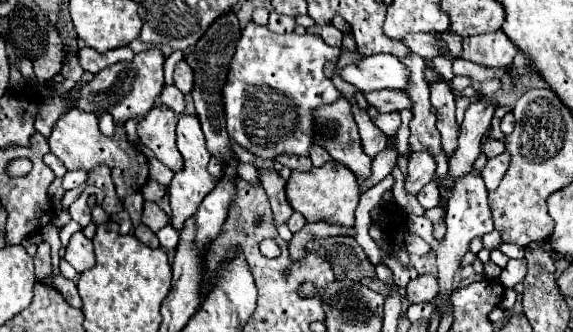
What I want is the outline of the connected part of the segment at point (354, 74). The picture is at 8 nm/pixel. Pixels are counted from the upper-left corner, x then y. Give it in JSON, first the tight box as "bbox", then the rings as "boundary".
{"bbox":[338,54,408,92],"boundary":[[[374,54],[374,56],[366,56],[356,60],[354,64],[344,66],[342,70],[338,70],[338,76],[342,80],[346,80],[348,84],[356,86],[362,92],[372,92],[372,90],[402,90],[408,84],[408,68],[404,68],[404,64],[400,64],[400,60],[392,54]]]}

